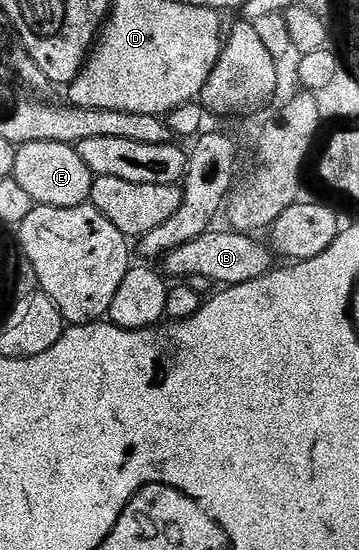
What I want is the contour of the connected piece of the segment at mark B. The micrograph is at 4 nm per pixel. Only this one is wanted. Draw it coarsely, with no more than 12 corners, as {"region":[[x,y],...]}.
{"region":[[210,229],[165,256],[170,276],[213,285],[274,270],[260,238]]}

